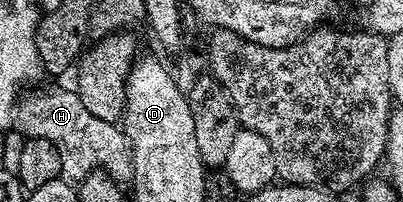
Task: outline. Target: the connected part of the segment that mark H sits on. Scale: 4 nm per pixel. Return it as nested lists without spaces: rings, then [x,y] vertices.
[[[56,88],[40,90],[18,102],[18,126],[30,138],[50,140],[62,159],[62,176],[72,182],[80,182],[100,169],[117,182],[124,184],[132,178],[132,155],[123,129],[113,122],[92,115],[82,103],[75,89]]]

